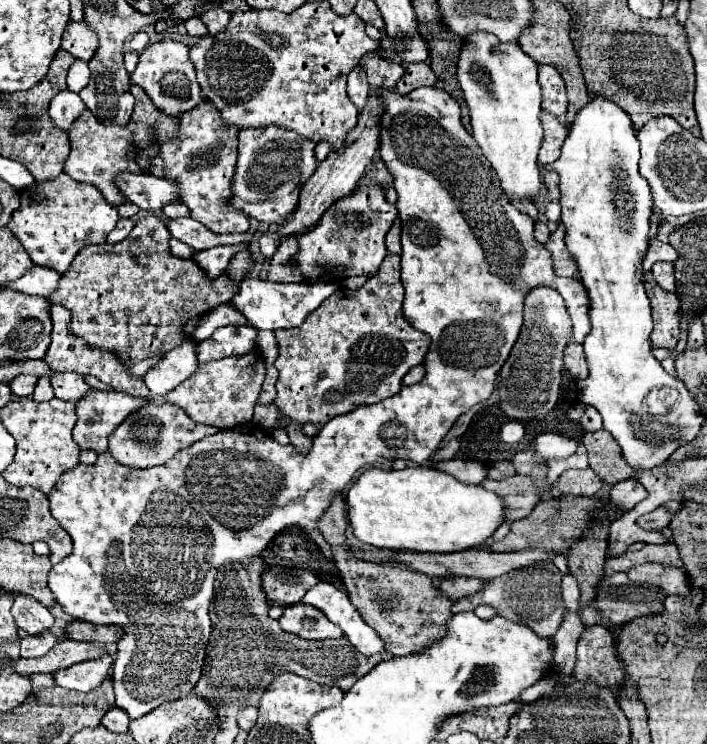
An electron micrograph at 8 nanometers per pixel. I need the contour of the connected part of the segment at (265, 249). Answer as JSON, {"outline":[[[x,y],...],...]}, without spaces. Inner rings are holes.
{"outline":[[[263,235],[259,240],[260,251],[262,255],[271,258],[277,250],[275,240],[269,235]]]}

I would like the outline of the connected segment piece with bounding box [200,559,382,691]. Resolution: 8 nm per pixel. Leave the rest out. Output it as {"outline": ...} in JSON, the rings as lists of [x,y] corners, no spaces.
{"outline":[[[254,559],[250,565],[234,563],[234,567],[226,567],[226,571],[218,573],[214,601],[210,605],[212,637],[206,647],[200,681],[210,681],[210,685],[226,689],[226,681],[238,685],[238,681],[266,683],[270,679],[272,683],[282,673],[294,673],[320,685],[348,691],[360,677],[370,673],[382,661],[382,655],[366,657],[358,653],[346,637],[308,641],[286,633],[278,621],[268,617],[270,605],[266,593],[262,593],[262,573],[262,559]]]}

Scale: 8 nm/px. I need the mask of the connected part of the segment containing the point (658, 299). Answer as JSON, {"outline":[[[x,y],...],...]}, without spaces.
{"outline":[[[644,275],[644,287],[652,303],[652,319],[654,319],[652,347],[674,349],[680,337],[680,327],[678,327],[680,301],[676,293],[668,293],[660,289],[650,275]]]}

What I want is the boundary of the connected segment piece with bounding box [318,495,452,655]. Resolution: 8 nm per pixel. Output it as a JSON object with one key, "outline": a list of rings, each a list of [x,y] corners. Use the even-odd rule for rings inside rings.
{"outline":[[[338,495],[326,511],[326,517],[320,519],[320,533],[328,541],[334,563],[344,579],[346,591],[350,595],[352,605],[358,609],[362,619],[374,627],[374,631],[386,641],[386,649],[392,655],[408,655],[422,651],[428,643],[434,643],[438,637],[446,633],[446,621],[452,617],[450,605],[452,601],[442,597],[434,585],[434,581],[426,575],[394,567],[382,563],[364,563],[354,555],[346,541],[346,513],[344,499]]]}

